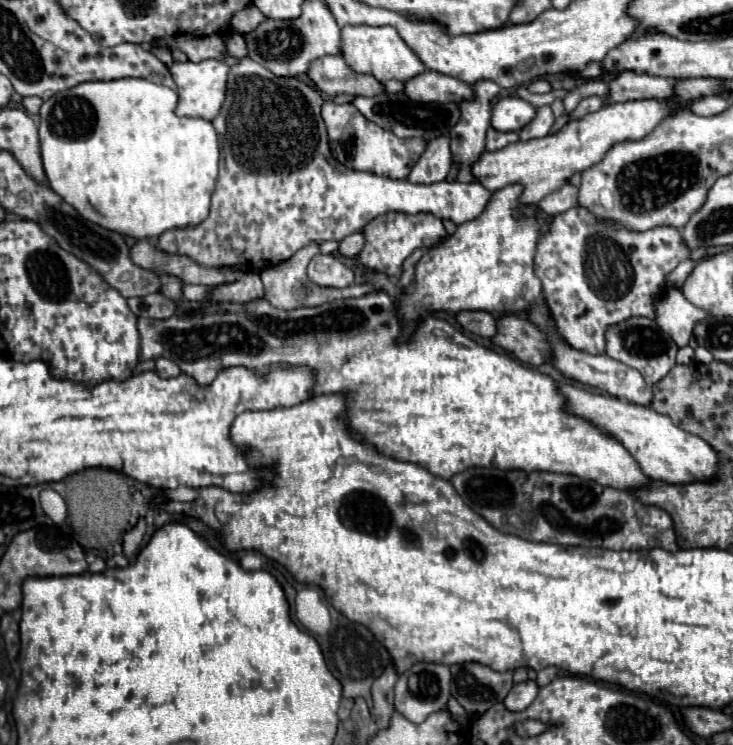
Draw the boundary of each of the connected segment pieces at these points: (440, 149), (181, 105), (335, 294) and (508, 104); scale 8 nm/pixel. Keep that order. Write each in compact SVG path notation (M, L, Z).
M438 137L428 141L428 147L424 149L418 163L414 165L408 181L424 183L424 185L438 183L446 179L450 167L452 167L452 153L450 153L448 137Z
M206 59L206 61L200 61L200 63L192 63L192 61L174 63L170 67L170 73L172 73L172 77L178 85L178 95L180 95L176 115L180 115L180 117L200 117L200 119L212 121L220 113L220 107L222 107L224 97L226 97L228 71L230 71L230 67L222 61L216 61L216 59Z
M310 243L310 245L302 247L300 251L296 251L296 255L292 255L288 261L284 261L276 267L264 269L260 273L262 285L264 285L264 299L278 309L298 309L298 307L316 307L322 303L332 303L332 301L348 299L348 297L362 297L362 295L374 291L372 285L352 285L352 287L344 287L344 289L330 289L330 287L314 285L306 275L306 267L316 253L318 253L318 243Z
M504 97L492 109L492 127L498 131L520 131L532 121L536 107L520 97Z

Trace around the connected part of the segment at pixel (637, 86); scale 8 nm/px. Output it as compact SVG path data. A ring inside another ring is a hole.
M620 71L612 79L608 79L608 95L610 103L632 101L632 99L664 99L664 95L672 95L674 79L652 77L648 73Z

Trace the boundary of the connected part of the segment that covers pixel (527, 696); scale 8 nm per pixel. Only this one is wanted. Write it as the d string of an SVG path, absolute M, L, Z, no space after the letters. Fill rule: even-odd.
M524 681L512 687L508 697L504 699L504 705L508 711L524 711L538 695L538 685L534 681Z

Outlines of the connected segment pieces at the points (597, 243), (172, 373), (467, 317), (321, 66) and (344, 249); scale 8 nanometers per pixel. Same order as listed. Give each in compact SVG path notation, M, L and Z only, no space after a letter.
M578 205L552 219L548 231L538 239L534 263L536 275L542 281L546 303L564 341L588 353L604 353L604 331L610 325L630 317L654 319L654 299L666 285L664 277L684 259L690 259L690 251L684 247L684 243L680 243L680 231L676 227L662 225L640 233L610 219L600 221L600 217L596 217L592 211Z
M158 359L156 361L156 373L162 379L170 379L170 377L178 377L180 375L180 369L170 359Z
M460 311L456 313L456 321L480 337L492 337L496 333L496 319L486 311Z
M326 55L310 63L306 75L318 91L334 97L338 93L346 95L378 95L382 93L382 85L372 79L372 75L360 75L352 67L346 65L346 61L340 55Z
M356 233L356 235L350 235L348 239L342 239L338 251L340 251L344 257L356 257L356 255L360 253L362 245L364 245L364 237L362 237L362 233Z

